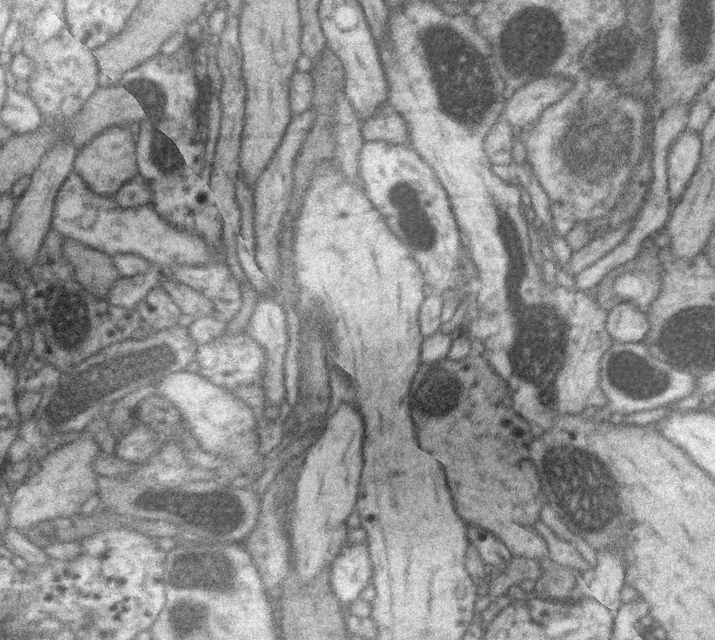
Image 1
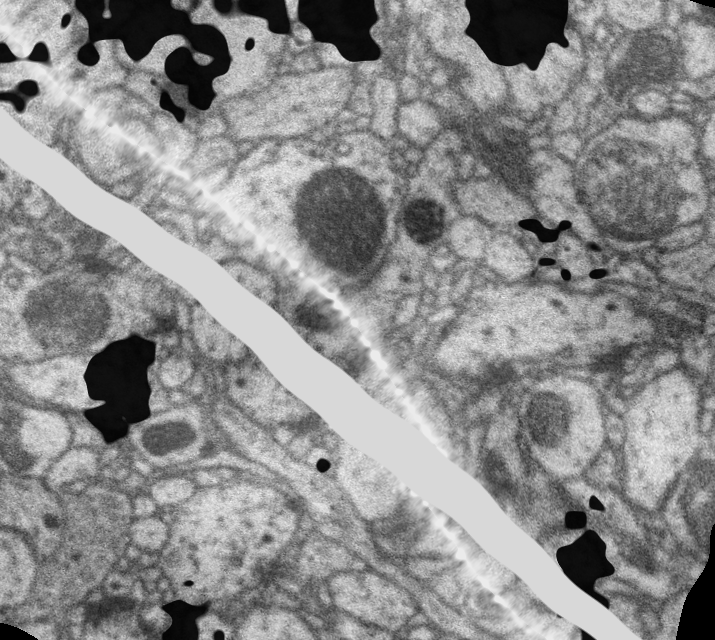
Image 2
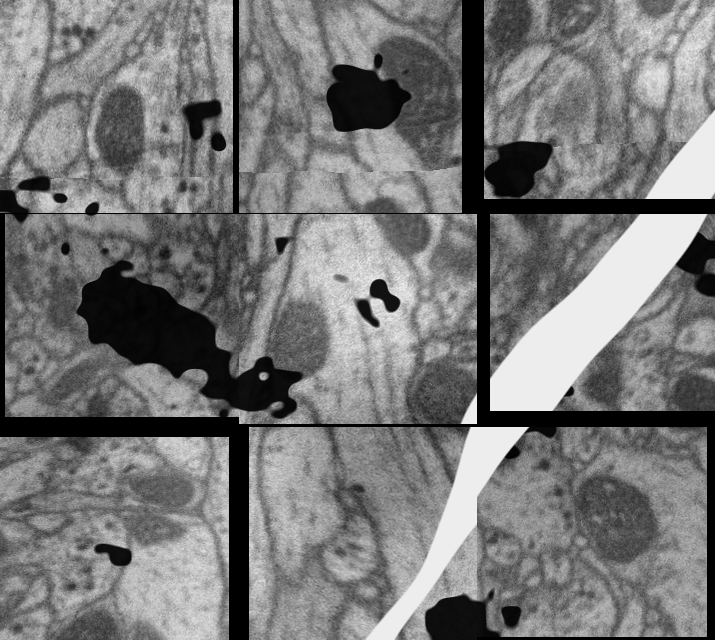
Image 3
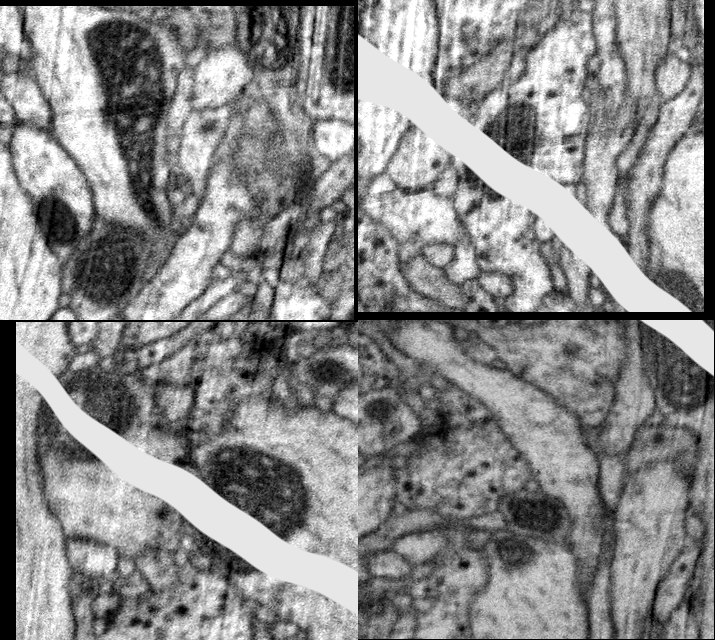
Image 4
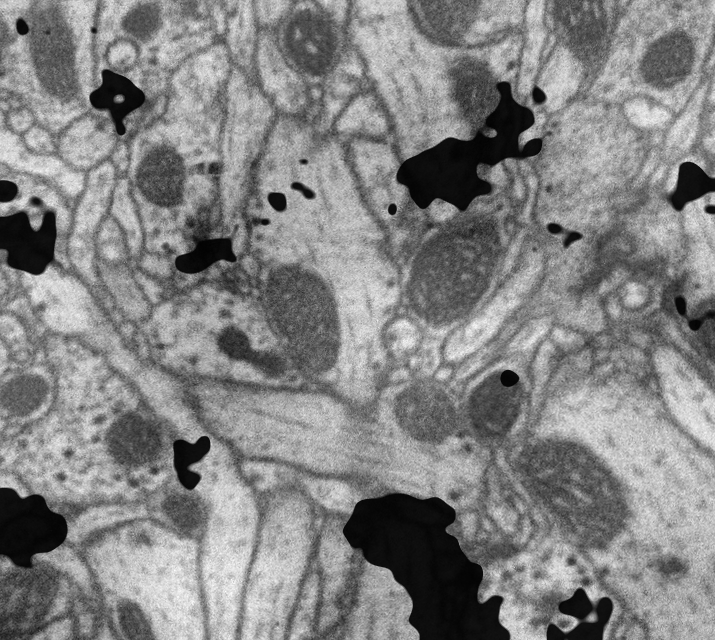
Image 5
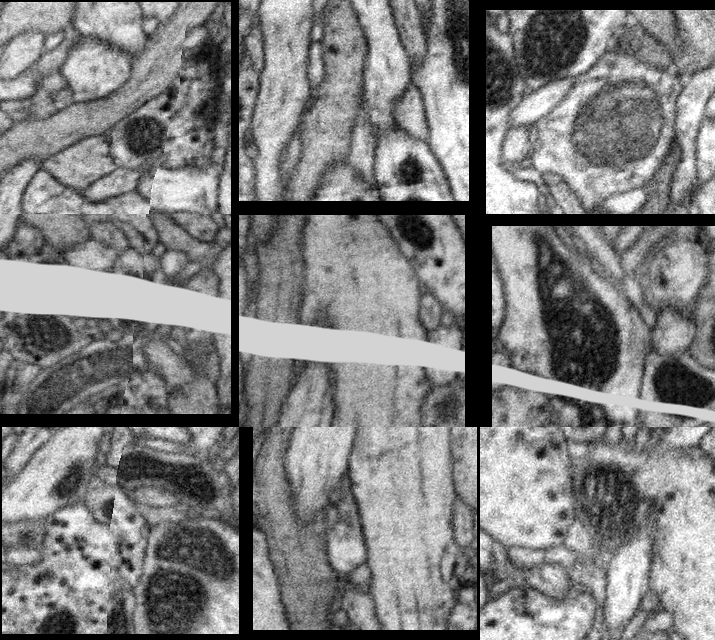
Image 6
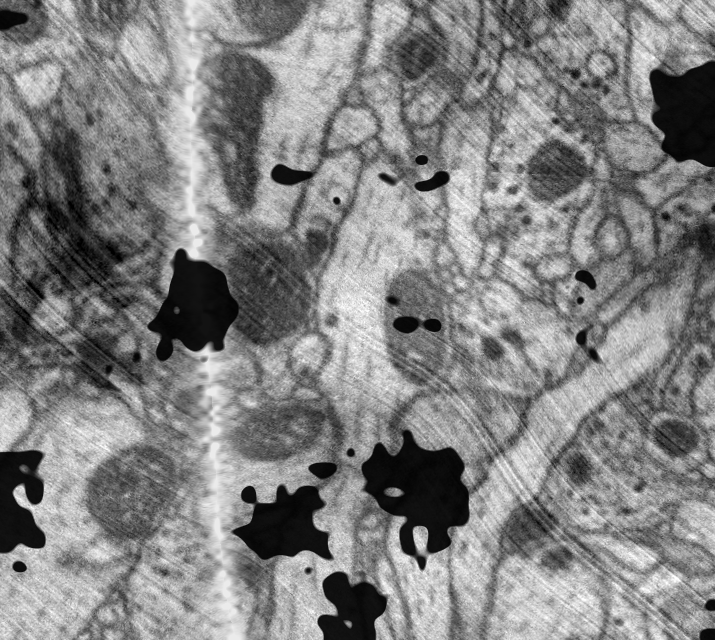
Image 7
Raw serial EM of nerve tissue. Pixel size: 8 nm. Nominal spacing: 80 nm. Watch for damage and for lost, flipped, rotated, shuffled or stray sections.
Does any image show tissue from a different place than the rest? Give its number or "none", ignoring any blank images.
2

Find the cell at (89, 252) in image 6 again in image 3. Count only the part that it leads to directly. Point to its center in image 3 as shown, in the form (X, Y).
(140, 264)

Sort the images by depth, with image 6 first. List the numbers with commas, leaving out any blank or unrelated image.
6, 1, 3, 4, 7, 5

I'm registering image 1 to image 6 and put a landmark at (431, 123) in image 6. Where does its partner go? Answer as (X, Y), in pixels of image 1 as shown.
(425, 144)

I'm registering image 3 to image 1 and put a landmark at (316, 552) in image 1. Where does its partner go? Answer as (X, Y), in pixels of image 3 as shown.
(301, 516)

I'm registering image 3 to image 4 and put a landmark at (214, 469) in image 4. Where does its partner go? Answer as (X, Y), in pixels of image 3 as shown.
(578, 494)

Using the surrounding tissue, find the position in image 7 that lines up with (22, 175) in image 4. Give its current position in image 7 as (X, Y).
(347, 203)

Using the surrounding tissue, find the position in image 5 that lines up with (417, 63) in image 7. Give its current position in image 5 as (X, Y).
(310, 54)

